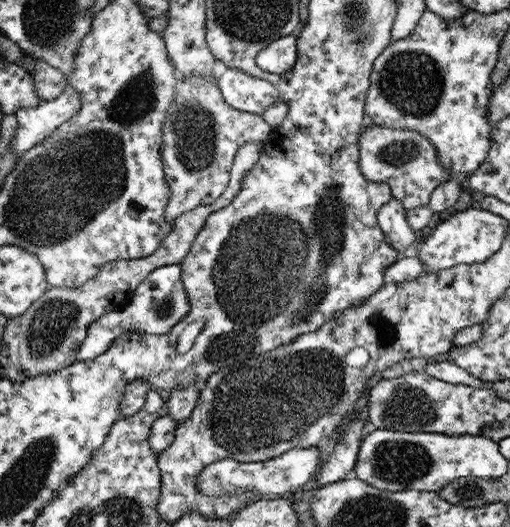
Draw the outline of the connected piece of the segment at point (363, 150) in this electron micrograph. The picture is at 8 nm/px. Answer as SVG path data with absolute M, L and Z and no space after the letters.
M369 124L359 134L358 157L365 180L385 182L391 187L391 196L401 202L405 211L426 205L434 188L441 182L452 181L449 172L437 161L435 147L424 135L413 130L394 130Z

